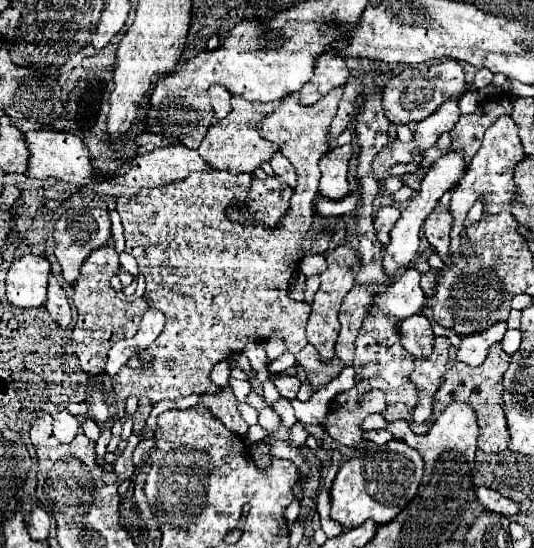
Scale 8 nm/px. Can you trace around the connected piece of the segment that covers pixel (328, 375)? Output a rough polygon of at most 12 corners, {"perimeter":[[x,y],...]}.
{"perimeter":[[312,345],[296,355],[314,389],[328,385],[342,371],[340,359],[320,361]]}

